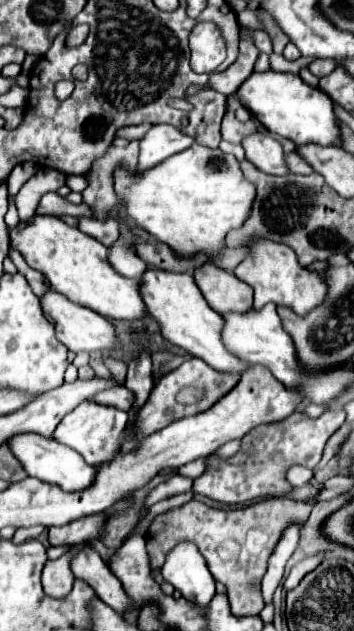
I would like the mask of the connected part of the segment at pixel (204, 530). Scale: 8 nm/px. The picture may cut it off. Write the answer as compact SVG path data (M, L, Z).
M269 497L233 511L213 509L205 503L189 501L181 507L157 515L151 521L147 529L149 565L155 571L161 569L161 565L165 563L165 555L169 553L169 549L173 549L173 545L181 541L193 541L195 545L199 545L215 581L225 583L231 601L231 613L257 615L265 605L261 597L261 577L265 575L267 559L281 539L285 525L293 521L305 521L311 513L311 507L313 503L277 497Z

